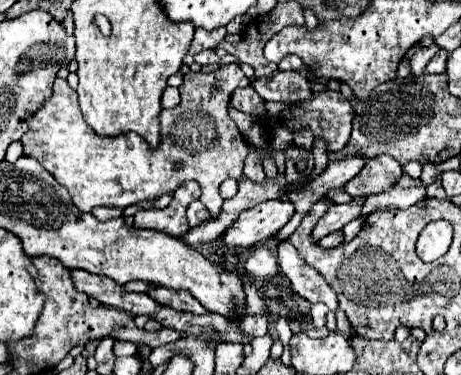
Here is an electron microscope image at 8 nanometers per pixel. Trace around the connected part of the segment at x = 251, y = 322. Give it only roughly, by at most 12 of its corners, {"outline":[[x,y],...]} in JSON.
{"outline":[[270,312],[248,314],[240,322],[244,334],[266,336]]}

